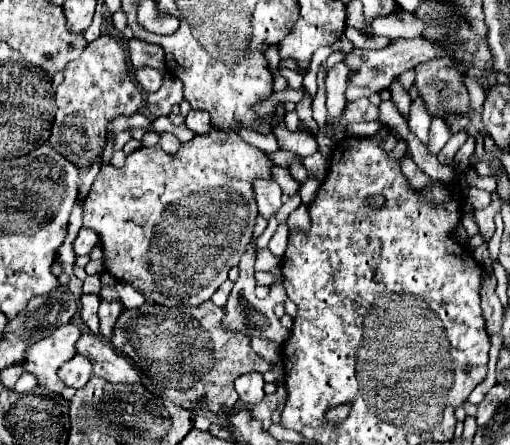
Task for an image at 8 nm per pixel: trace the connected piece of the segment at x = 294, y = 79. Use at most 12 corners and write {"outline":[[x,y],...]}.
{"outline":[[280,67],[273,78],[286,78],[289,86],[300,88],[303,75],[296,71]]}

